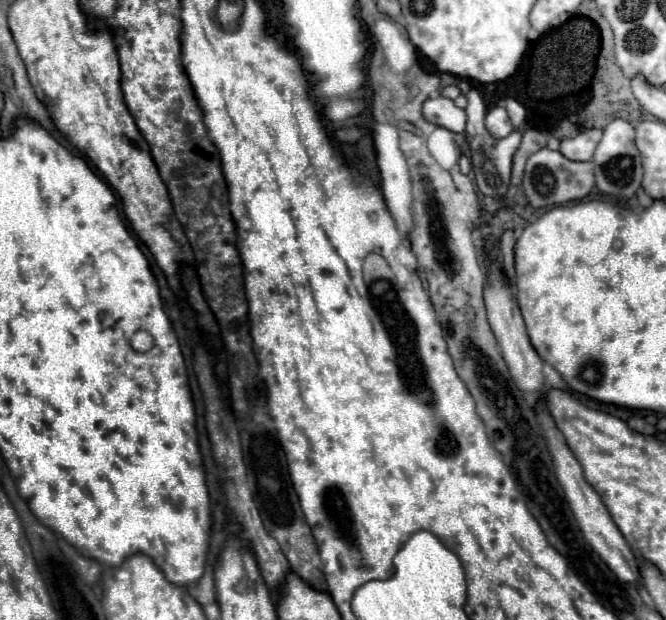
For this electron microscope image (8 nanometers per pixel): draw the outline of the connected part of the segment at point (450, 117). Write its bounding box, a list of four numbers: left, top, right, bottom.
[423,96,465,132]

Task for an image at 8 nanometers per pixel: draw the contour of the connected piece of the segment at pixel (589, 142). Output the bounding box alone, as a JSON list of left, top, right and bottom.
[559,128,601,162]

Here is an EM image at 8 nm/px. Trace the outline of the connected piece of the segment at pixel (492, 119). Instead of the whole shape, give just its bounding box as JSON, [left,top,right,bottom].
[485,108,513,138]

